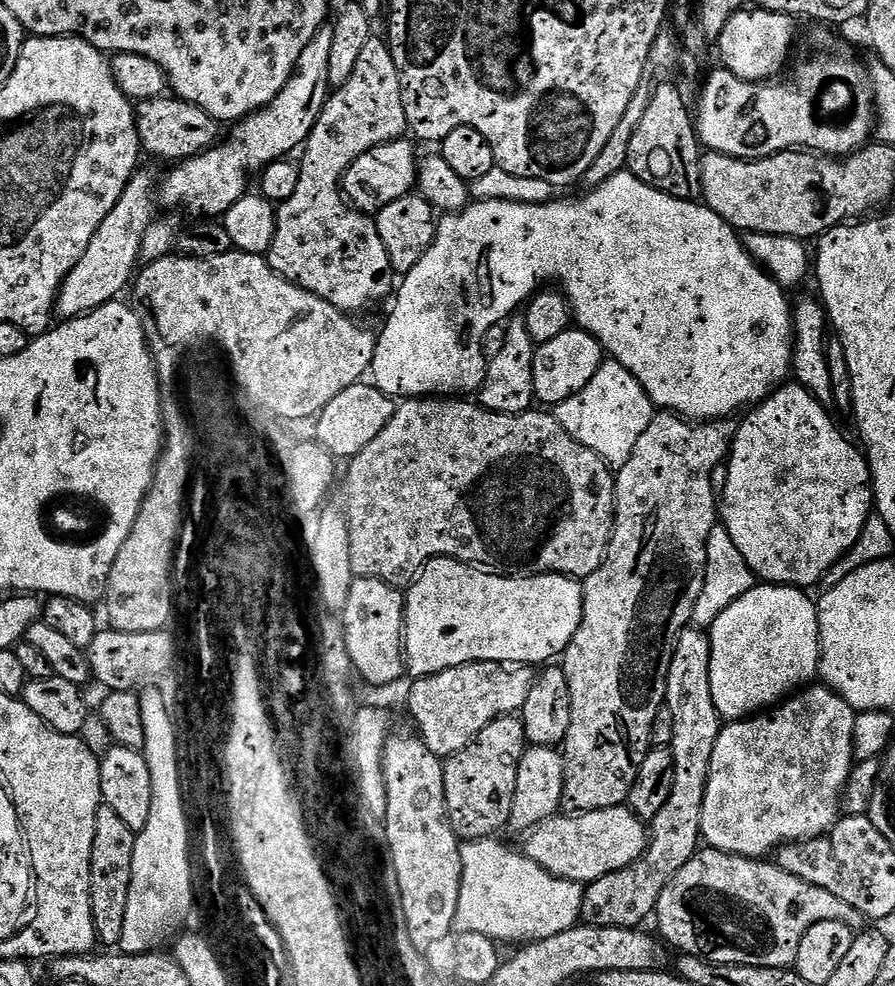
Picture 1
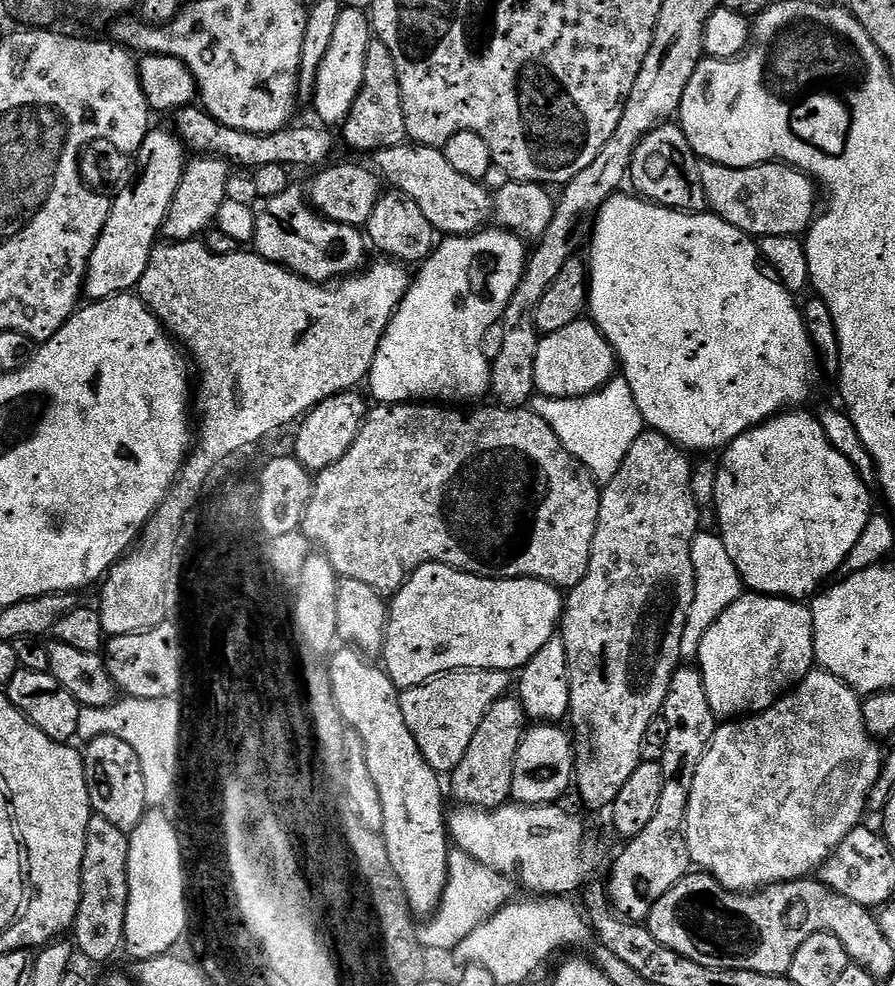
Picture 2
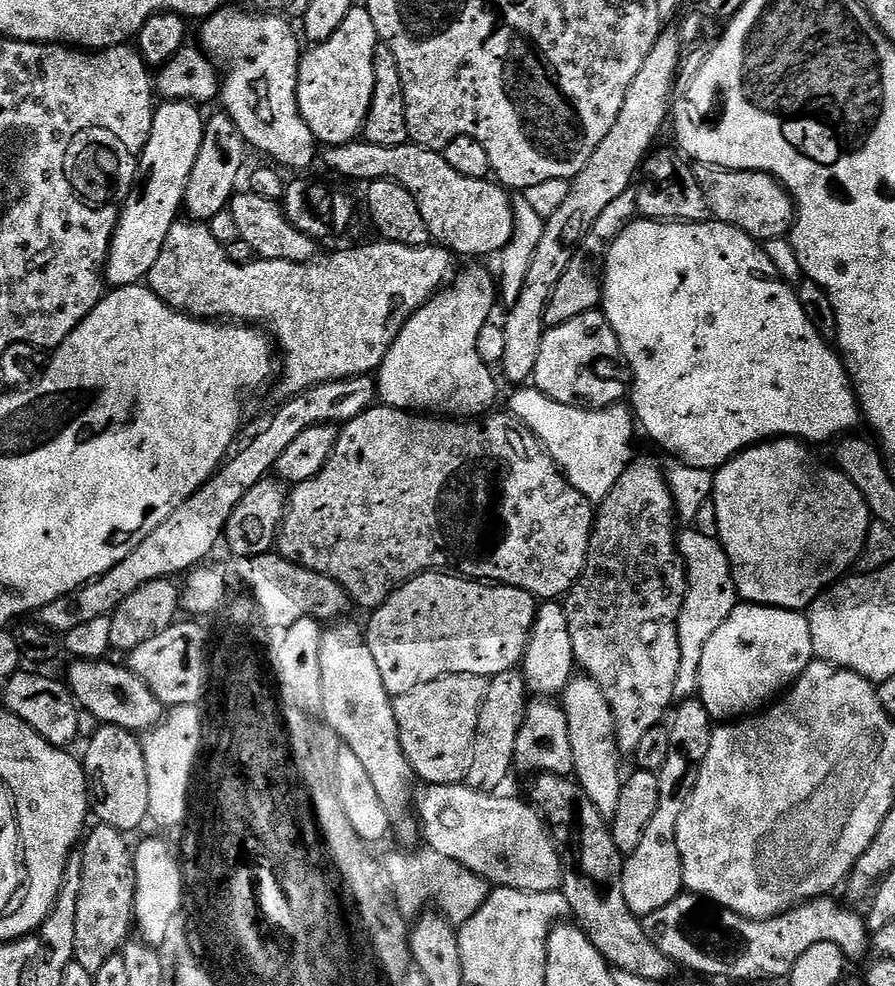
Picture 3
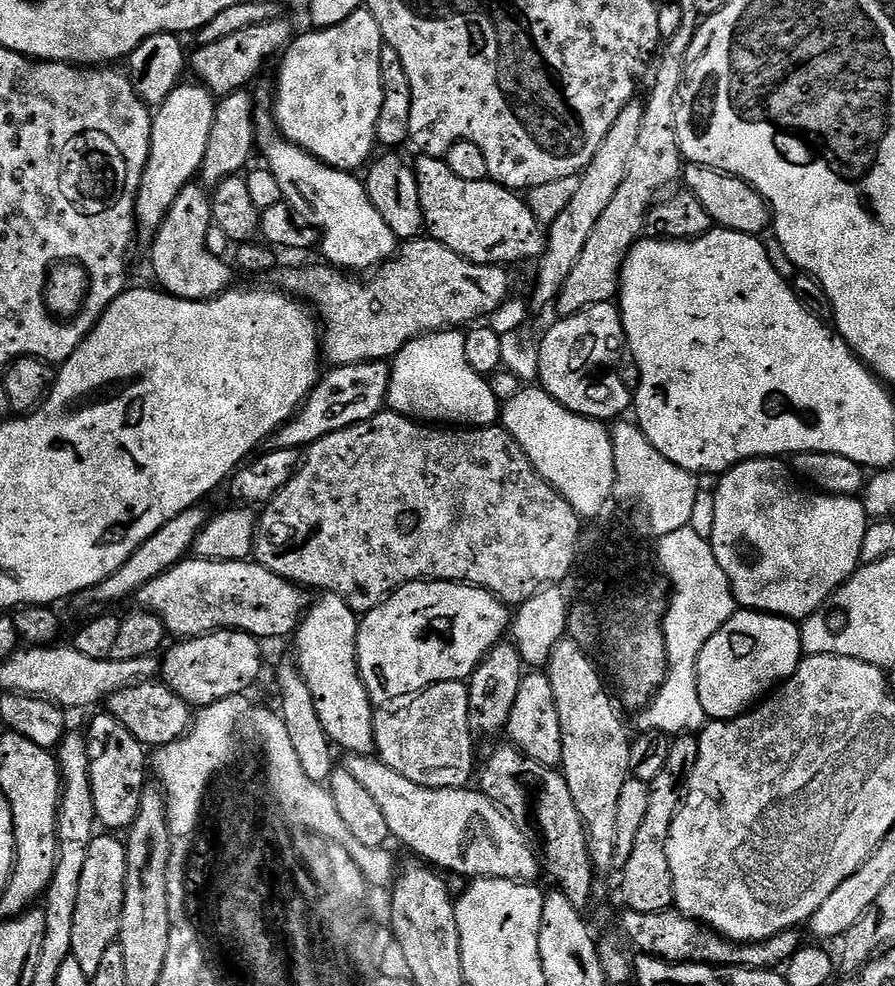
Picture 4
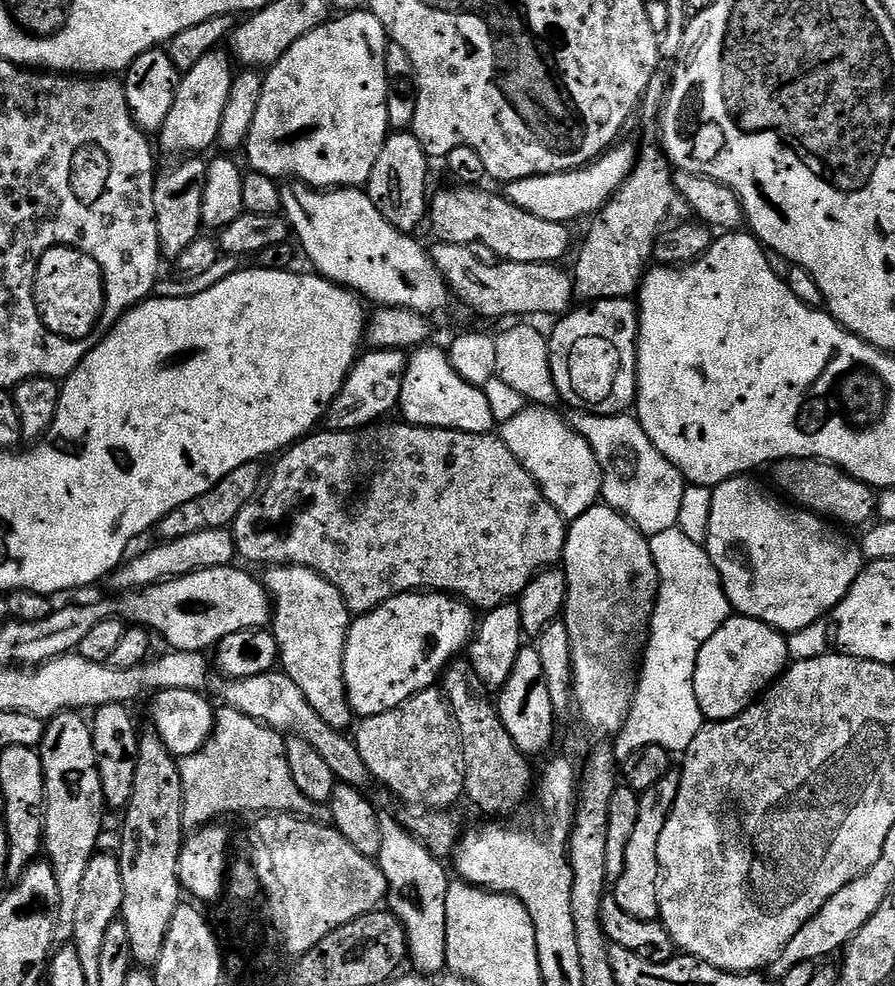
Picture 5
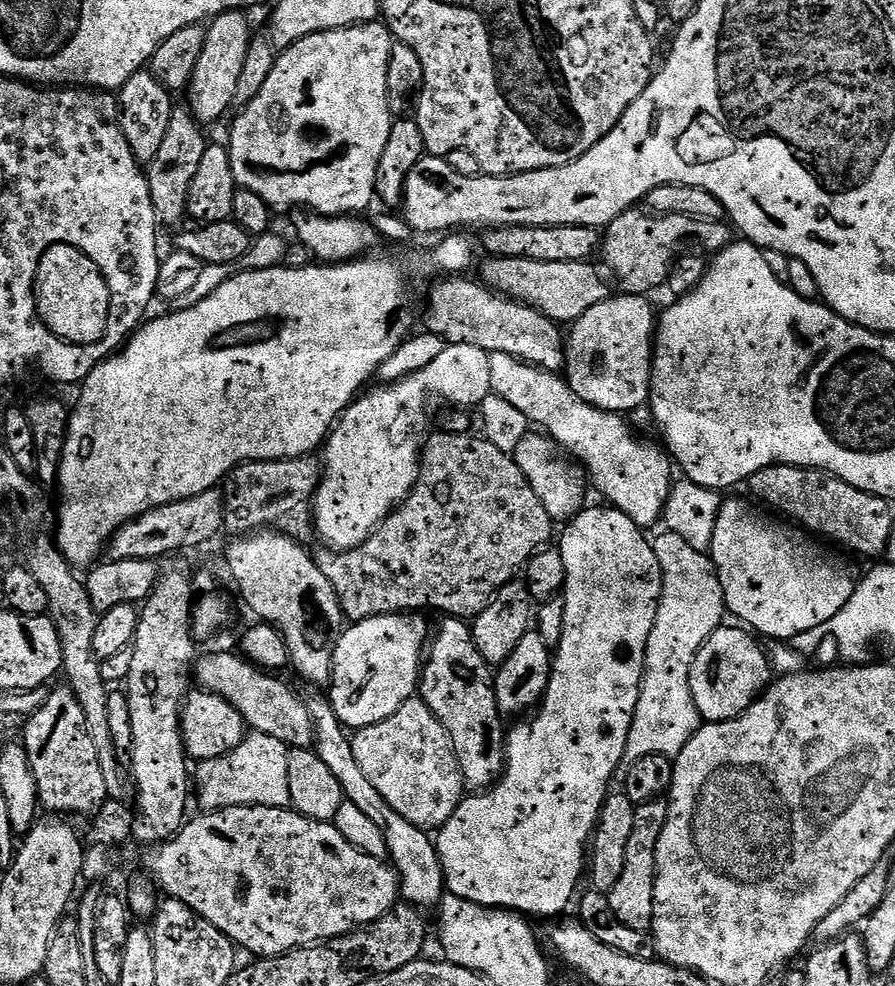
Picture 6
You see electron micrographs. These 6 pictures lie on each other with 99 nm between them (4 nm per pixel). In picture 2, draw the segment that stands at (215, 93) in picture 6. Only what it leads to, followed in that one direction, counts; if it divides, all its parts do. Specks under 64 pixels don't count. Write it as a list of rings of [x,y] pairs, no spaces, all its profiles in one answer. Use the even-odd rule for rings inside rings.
[[[153,127],[142,142],[139,155],[148,156],[140,177],[136,176],[131,183],[119,189],[120,197],[117,195],[113,199],[110,218],[96,240],[88,276],[84,280],[84,292],[92,302],[123,296],[139,285],[158,247],[174,196],[178,194],[180,183],[184,180],[186,149],[175,131],[168,129],[167,132],[164,128]]]

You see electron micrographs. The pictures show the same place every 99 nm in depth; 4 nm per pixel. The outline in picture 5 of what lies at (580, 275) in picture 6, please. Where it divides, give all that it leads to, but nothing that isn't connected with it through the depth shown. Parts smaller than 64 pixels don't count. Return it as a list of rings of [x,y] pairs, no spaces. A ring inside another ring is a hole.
[[[433,243],[430,248],[432,261],[436,269],[442,274],[442,278],[448,283],[449,293],[456,296],[468,308],[473,308],[480,316],[485,316],[489,322],[495,322],[501,316],[518,315],[523,318],[536,318],[532,316],[552,316],[559,318],[569,311],[574,304],[574,289],[572,277],[567,271],[560,269],[559,263],[539,264],[538,262],[514,262],[513,260],[500,260],[487,264],[475,256],[473,249],[466,244],[442,244]]]

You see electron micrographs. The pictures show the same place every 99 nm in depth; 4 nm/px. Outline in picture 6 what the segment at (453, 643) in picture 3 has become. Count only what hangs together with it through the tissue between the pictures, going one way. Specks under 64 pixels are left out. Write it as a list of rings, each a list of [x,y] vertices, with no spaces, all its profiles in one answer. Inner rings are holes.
[[[407,611],[387,612],[384,616],[375,616],[355,621],[345,627],[336,641],[334,650],[334,666],[332,667],[332,683],[326,695],[332,701],[334,714],[338,714],[345,729],[359,730],[366,726],[374,726],[417,695],[422,665],[426,659],[426,645],[430,640],[428,624],[423,615],[409,614]]]

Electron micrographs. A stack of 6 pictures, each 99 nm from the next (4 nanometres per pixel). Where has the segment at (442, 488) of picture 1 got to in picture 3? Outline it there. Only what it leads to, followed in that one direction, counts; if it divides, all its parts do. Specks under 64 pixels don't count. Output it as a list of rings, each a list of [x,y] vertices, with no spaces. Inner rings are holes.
[[[373,406],[358,414],[339,429],[336,445],[326,466],[314,478],[295,485],[286,500],[284,523],[278,533],[278,552],[285,560],[299,558],[307,571],[328,577],[333,585],[348,593],[349,599],[367,610],[375,610],[387,602],[396,589],[425,570],[451,570],[465,578],[493,584],[509,584],[535,596],[540,602],[556,602],[567,597],[588,561],[588,547],[594,531],[594,504],[587,500],[571,481],[564,477],[540,440],[517,416],[500,410],[483,418],[433,418],[402,408]]]

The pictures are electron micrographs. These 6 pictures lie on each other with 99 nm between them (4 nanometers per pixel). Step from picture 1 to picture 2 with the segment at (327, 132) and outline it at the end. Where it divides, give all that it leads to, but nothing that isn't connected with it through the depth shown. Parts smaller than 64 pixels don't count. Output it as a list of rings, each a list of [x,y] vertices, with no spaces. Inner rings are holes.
[[[373,39],[368,47],[364,89],[352,103],[350,114],[344,119],[342,131],[344,140],[350,147],[369,154],[381,148],[398,146],[408,140],[398,66],[394,62],[394,54],[390,54],[390,50],[381,40]],[[289,190],[278,194],[274,198],[264,200],[261,208],[255,209],[256,214],[256,239],[254,241],[254,251],[257,256],[266,258],[278,266],[288,268],[294,274],[306,278],[315,284],[328,284],[339,281],[341,278],[348,278],[351,272],[359,273],[365,267],[369,259],[370,244],[365,233],[360,228],[346,226],[328,219],[321,214],[310,203],[309,197],[304,196],[297,190]]]

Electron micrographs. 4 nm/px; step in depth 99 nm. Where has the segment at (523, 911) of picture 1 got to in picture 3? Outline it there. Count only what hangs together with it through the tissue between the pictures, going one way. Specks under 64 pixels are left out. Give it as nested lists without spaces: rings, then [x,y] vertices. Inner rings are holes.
[[[429,848],[421,849],[414,853],[412,853],[412,850],[400,850],[404,852],[394,852],[384,858],[385,875],[388,877],[388,884],[392,888],[392,897],[395,899],[395,905],[398,906],[398,912],[402,914],[404,920],[414,922],[425,909],[426,905],[424,904],[435,898],[438,904],[436,905],[437,909],[441,912],[441,915],[447,917],[453,927],[459,928],[481,909],[483,902],[491,892],[492,886],[480,875],[474,874],[472,870],[467,870],[461,863],[454,862],[452,858],[438,854],[437,851]]]

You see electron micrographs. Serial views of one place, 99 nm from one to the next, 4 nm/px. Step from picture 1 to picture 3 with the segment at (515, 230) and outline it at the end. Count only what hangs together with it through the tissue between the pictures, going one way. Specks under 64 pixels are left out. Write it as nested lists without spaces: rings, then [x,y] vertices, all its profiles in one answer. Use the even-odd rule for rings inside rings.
[[[709,218],[699,224],[633,219],[632,223],[626,224],[616,235],[616,239],[608,245],[606,259],[602,264],[602,279],[604,281],[602,311],[618,338],[621,357],[625,361],[628,359],[628,368],[632,371],[630,407],[635,419],[642,432],[645,432],[662,451],[676,456],[672,458],[679,463],[715,470],[754,444],[762,444],[777,438],[791,438],[815,445],[814,443],[820,444],[823,440],[835,441],[851,433],[848,431],[856,423],[858,425],[861,423],[860,405],[856,401],[852,380],[844,368],[839,351],[829,341],[824,340],[818,334],[818,330],[814,330],[810,318],[806,318],[806,310],[802,310],[797,289],[780,275],[774,262],[770,262],[770,258],[764,252],[764,244],[752,236],[747,236],[742,230],[723,224],[721,220],[715,218]],[[468,268],[459,273],[447,286],[440,289],[435,296],[431,296],[421,308],[412,316],[407,317],[402,327],[396,333],[394,346],[388,348],[386,358],[378,369],[378,396],[387,407],[402,408],[417,414],[439,414],[444,418],[480,418],[485,414],[491,413],[497,407],[496,404],[496,380],[492,377],[493,369],[478,358],[478,334],[482,334],[482,326],[486,326],[493,319],[492,307],[498,304],[498,280],[484,268]]]

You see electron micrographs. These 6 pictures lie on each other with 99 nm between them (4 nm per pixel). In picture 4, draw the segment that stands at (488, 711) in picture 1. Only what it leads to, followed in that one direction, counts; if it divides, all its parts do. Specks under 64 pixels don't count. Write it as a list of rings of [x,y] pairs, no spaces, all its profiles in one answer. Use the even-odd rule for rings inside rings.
[[[463,680],[438,682],[403,700],[391,700],[379,705],[372,714],[375,755],[390,770],[398,770],[402,778],[410,778],[418,786],[427,788],[462,788],[473,779],[472,739],[468,713],[468,686]]]

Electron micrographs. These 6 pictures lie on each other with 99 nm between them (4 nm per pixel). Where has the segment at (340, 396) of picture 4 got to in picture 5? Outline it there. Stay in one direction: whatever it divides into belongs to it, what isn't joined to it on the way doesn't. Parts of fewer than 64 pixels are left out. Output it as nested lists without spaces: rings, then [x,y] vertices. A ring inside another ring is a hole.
[[[372,348],[365,351],[349,370],[342,390],[338,390],[328,408],[327,427],[352,434],[357,431],[355,428],[364,428],[382,419],[387,412],[395,413],[400,399],[400,383],[407,365],[408,356],[399,348]]]

